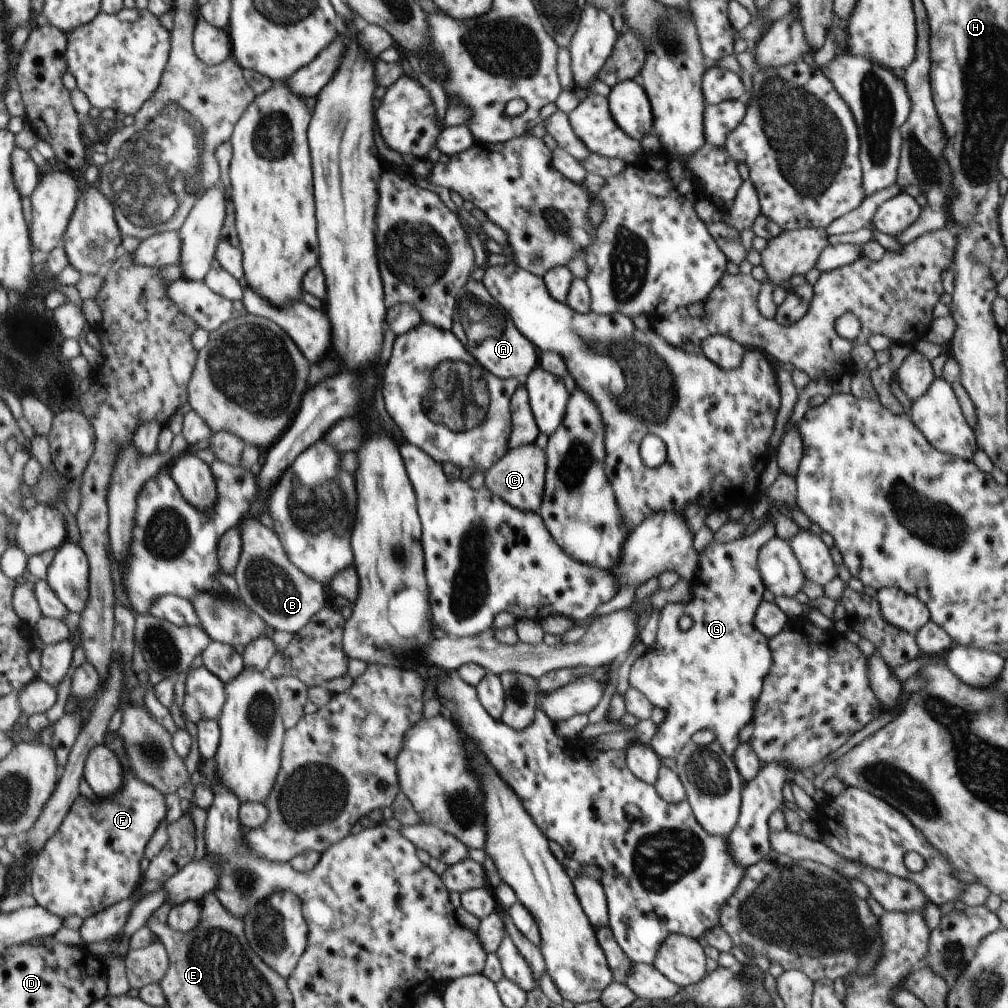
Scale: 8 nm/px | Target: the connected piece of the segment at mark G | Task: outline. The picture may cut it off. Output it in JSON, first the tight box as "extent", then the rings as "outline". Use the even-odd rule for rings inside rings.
{"extent":[630,528,776,758],"outline":[[[771,528],[752,535],[738,537],[731,543],[711,542],[699,553],[700,568],[690,581],[692,600],[686,604],[670,603],[660,611],[656,642],[647,647],[630,670],[630,685],[642,692],[653,706],[662,708],[664,720],[658,725],[650,747],[659,758],[676,758],[692,736],[701,730],[711,730],[724,752],[734,758],[734,750],[742,744],[739,734],[754,718],[756,706],[766,674],[772,668],[773,657],[768,638],[754,628],[754,615],[760,603],[764,601],[765,584],[762,582],[757,565],[759,550],[771,538],[776,537]],[[682,616],[692,618],[692,626],[682,631],[678,626]]]}

